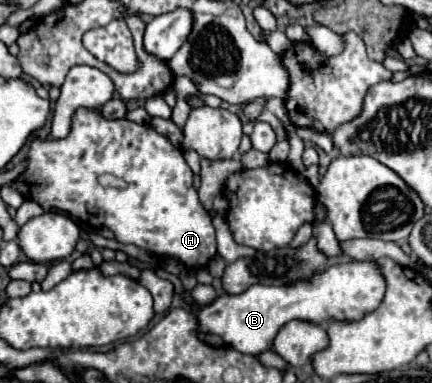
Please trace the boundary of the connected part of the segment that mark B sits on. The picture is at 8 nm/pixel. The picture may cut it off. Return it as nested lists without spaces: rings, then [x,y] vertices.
[[[348,262],[348,264],[340,264],[340,266],[330,266],[326,272],[316,274],[312,280],[308,282],[298,282],[292,286],[262,286],[262,284],[254,284],[250,286],[246,292],[242,294],[222,294],[218,296],[212,304],[208,306],[200,306],[200,310],[196,312],[196,320],[198,320],[198,332],[202,334],[216,334],[222,336],[224,342],[228,346],[232,346],[234,350],[242,352],[242,354],[260,354],[264,350],[270,350],[272,346],[272,338],[276,336],[276,332],[290,320],[300,318],[300,320],[310,320],[314,324],[322,324],[330,318],[334,320],[358,320],[364,314],[376,310],[384,298],[384,278],[378,272],[374,262]]]

